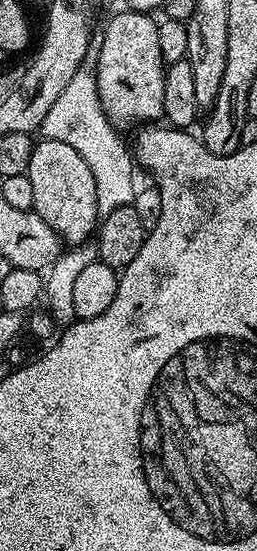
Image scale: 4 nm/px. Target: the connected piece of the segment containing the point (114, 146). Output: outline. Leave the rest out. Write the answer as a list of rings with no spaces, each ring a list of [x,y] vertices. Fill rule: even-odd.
[[[91,55],[83,60],[77,75],[69,79],[69,87],[65,87],[65,91],[57,95],[53,107],[49,107],[49,115],[45,115],[41,133],[48,141],[69,143],[69,147],[73,147],[73,151],[77,151],[77,155],[85,159],[85,164],[89,166],[89,171],[93,171],[93,179],[97,183],[97,207],[100,214],[104,214],[134,202],[137,165],[133,160],[132,150],[119,139],[120,132],[108,120],[100,105],[95,63],[96,58]]]

